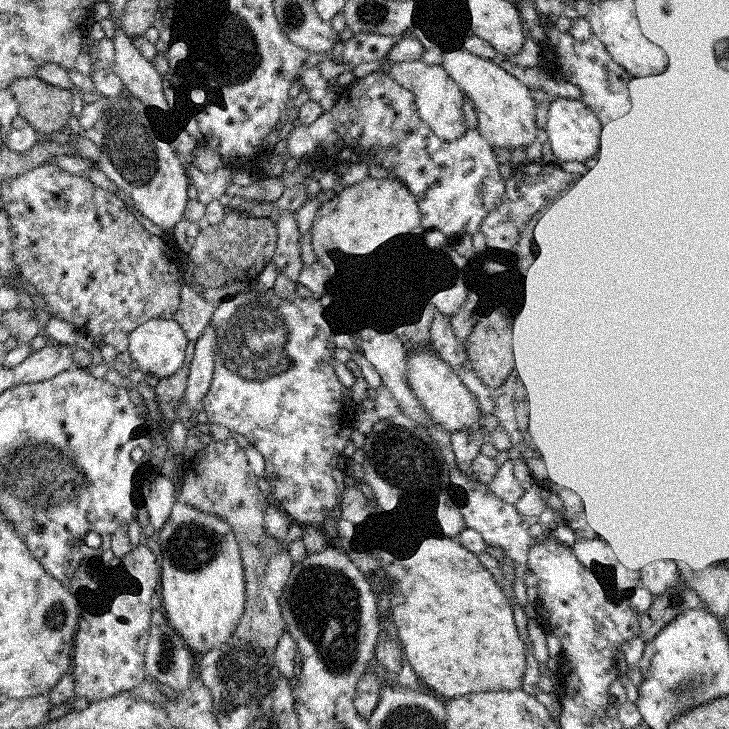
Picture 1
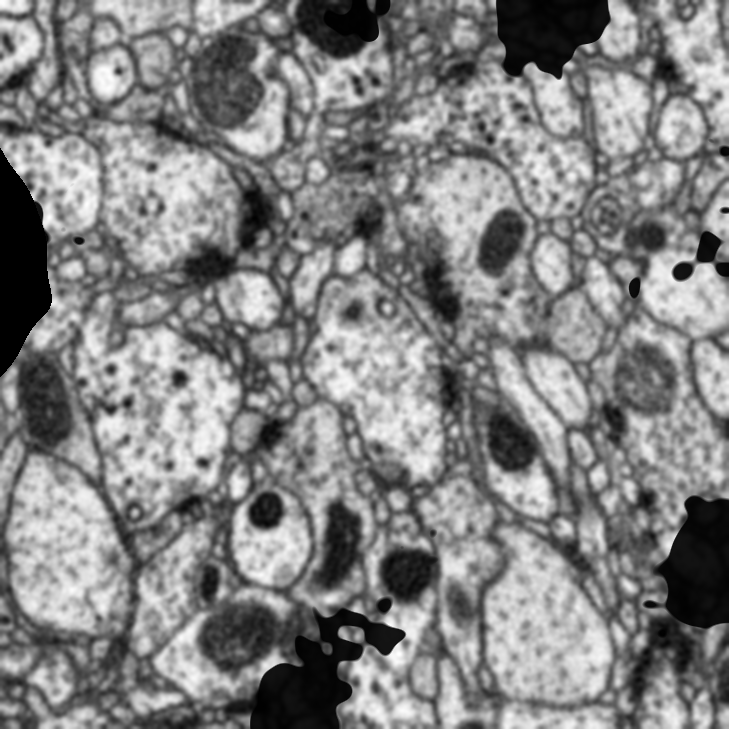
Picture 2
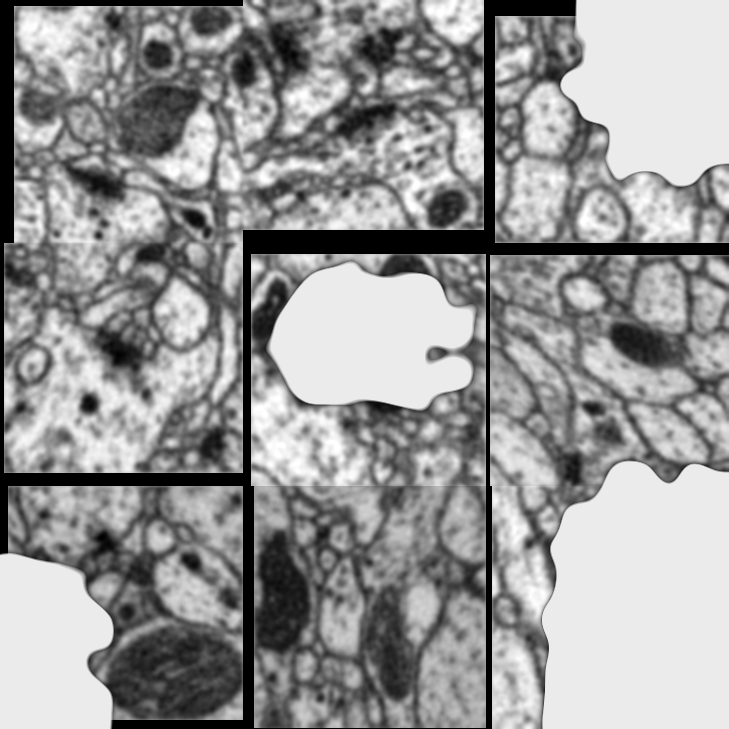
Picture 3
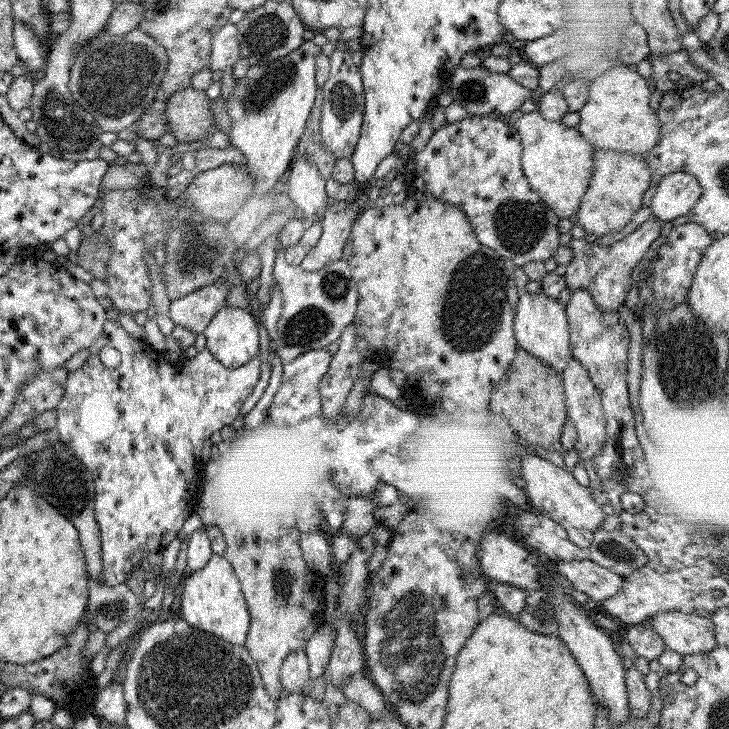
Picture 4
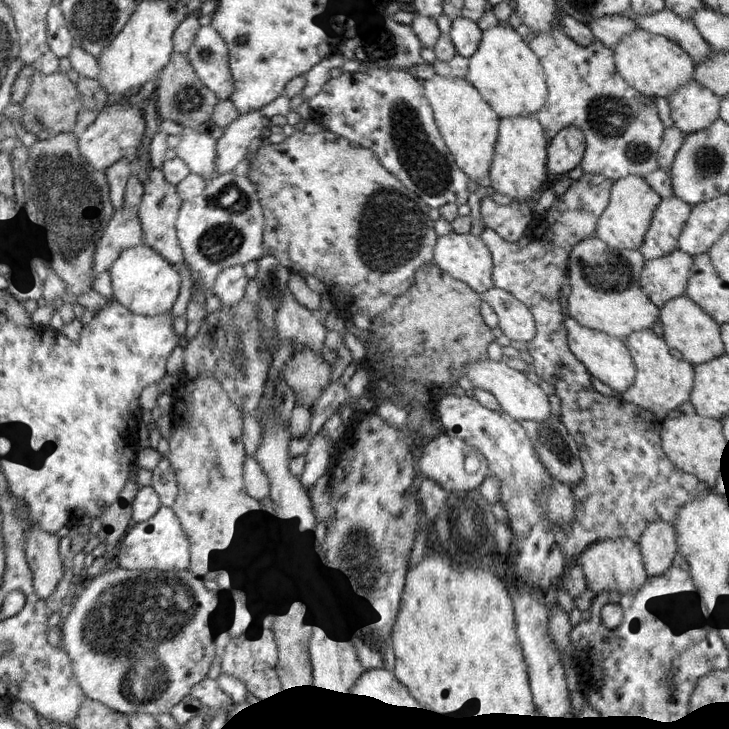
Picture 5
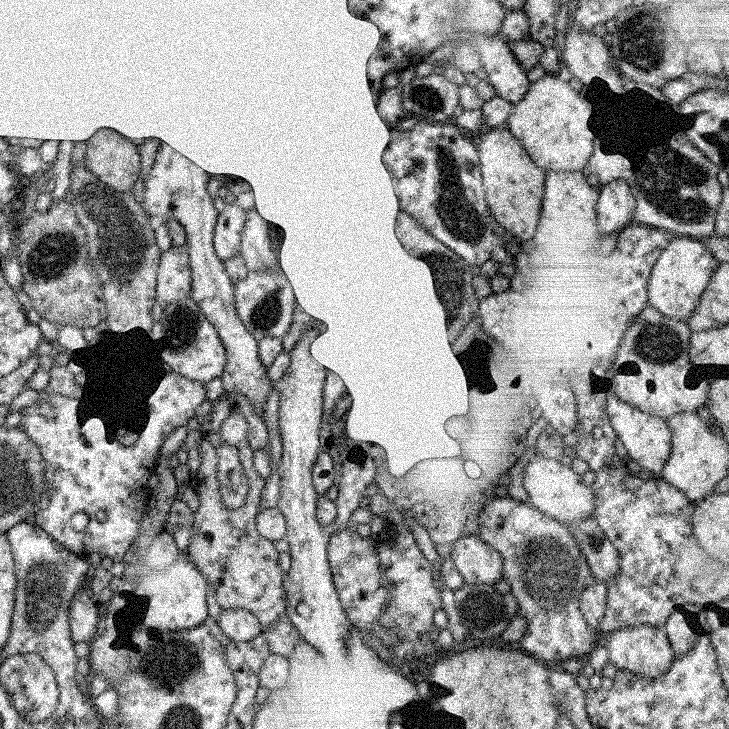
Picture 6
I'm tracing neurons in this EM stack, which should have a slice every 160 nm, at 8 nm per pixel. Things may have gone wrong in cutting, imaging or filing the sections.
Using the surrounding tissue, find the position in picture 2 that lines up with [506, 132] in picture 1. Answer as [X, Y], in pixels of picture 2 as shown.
[615, 123]

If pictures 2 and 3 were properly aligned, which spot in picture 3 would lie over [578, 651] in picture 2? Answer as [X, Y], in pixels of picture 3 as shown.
[501, 690]

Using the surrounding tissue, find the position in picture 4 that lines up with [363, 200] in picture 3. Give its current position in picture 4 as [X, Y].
[439, 218]

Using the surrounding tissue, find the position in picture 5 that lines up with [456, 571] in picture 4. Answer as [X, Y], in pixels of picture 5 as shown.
[394, 476]

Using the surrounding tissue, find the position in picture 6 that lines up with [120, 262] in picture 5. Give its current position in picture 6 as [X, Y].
[171, 316]

